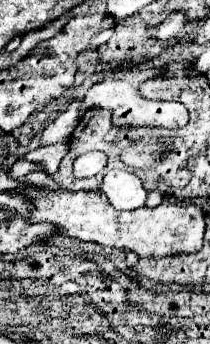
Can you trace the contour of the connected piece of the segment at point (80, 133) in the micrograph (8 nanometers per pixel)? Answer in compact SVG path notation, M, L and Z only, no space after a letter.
M93 109L89 113L85 113L77 125L77 129L73 131L71 139L69 139L69 153L65 155L65 159L59 165L59 171L53 175L53 179L63 187L63 189L99 189L101 187L101 179L103 175L95 175L93 179L75 179L75 177L67 177L67 171L73 171L73 161L77 159L77 155L89 153L89 151L103 151L109 155L109 163L107 167L125 167L121 161L121 151L125 149L125 145L129 145L131 141L137 139L137 131L121 131L117 127L111 125L111 113L105 109Z

